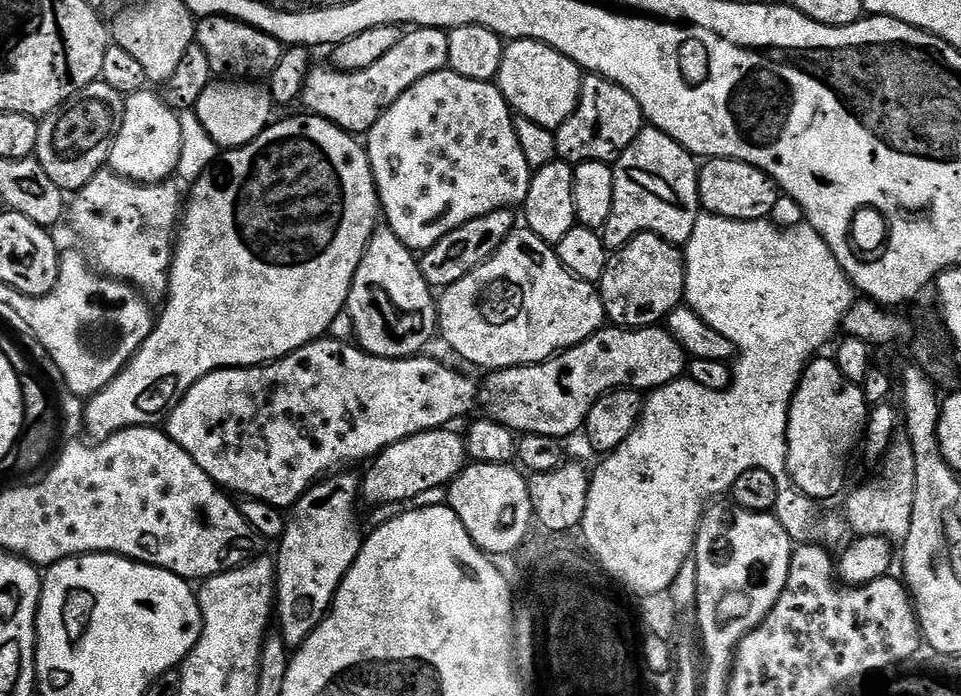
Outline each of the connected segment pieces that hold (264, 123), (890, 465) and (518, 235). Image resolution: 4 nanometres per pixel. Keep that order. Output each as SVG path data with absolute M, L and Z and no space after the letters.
M216 80L202 92L194 111L202 126L206 127L207 133L214 138L217 147L231 150L248 144L264 132L273 119L274 105L272 93L259 83Z
M898 430L894 434L886 455L886 462L882 480L870 482L852 492L850 490L845 495L847 498L842 512L849 529L855 535L886 537L894 544L902 544L909 536L910 522L913 518L917 472L914 467L913 444L909 440L907 431Z
M527 226L517 227L498 246L496 253L486 262L479 264L474 270L466 274L458 282L454 282L449 288L443 289L438 296L438 336L444 339L462 359L468 364L473 364L476 368L483 370L499 370L502 368L520 368L524 364L540 364L555 356L557 352L562 352L566 348L572 348L576 344L581 344L586 338L590 338L595 332L605 327L606 317L604 314L604 303L600 297L597 285L588 284L585 280L579 280L574 274L570 274L562 266L562 262L556 256L556 249L551 244L547 244L538 234L534 234Z

